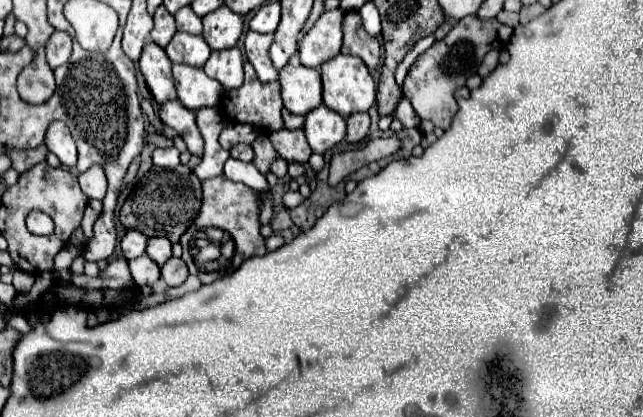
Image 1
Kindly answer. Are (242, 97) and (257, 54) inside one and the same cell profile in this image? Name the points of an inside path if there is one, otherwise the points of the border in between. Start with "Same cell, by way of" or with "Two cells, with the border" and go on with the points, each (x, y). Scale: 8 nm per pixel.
Two cells, with the border (246, 59), (254, 66), (254, 69), (256, 70), (256, 75), (260, 78), (260, 81), (262, 81), (262, 83), (269, 83), (278, 79)

